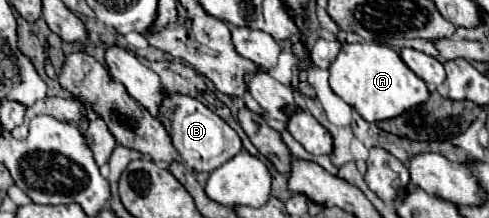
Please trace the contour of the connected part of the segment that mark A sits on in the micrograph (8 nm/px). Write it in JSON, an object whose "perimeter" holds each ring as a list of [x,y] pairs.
{"perimeter":[[[344,44],[338,58],[330,66],[330,88],[350,104],[366,122],[396,118],[402,112],[426,102],[428,88],[400,58],[396,50],[384,44]]]}

